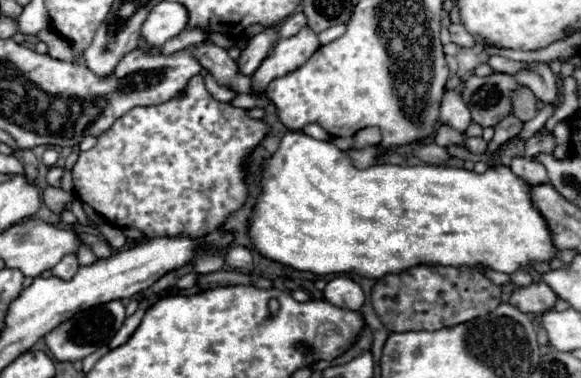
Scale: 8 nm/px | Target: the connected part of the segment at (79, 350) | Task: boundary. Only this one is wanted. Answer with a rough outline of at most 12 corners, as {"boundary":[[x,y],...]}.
{"boundary":[[121,300],[77,312],[43,338],[59,362],[109,344]]}

